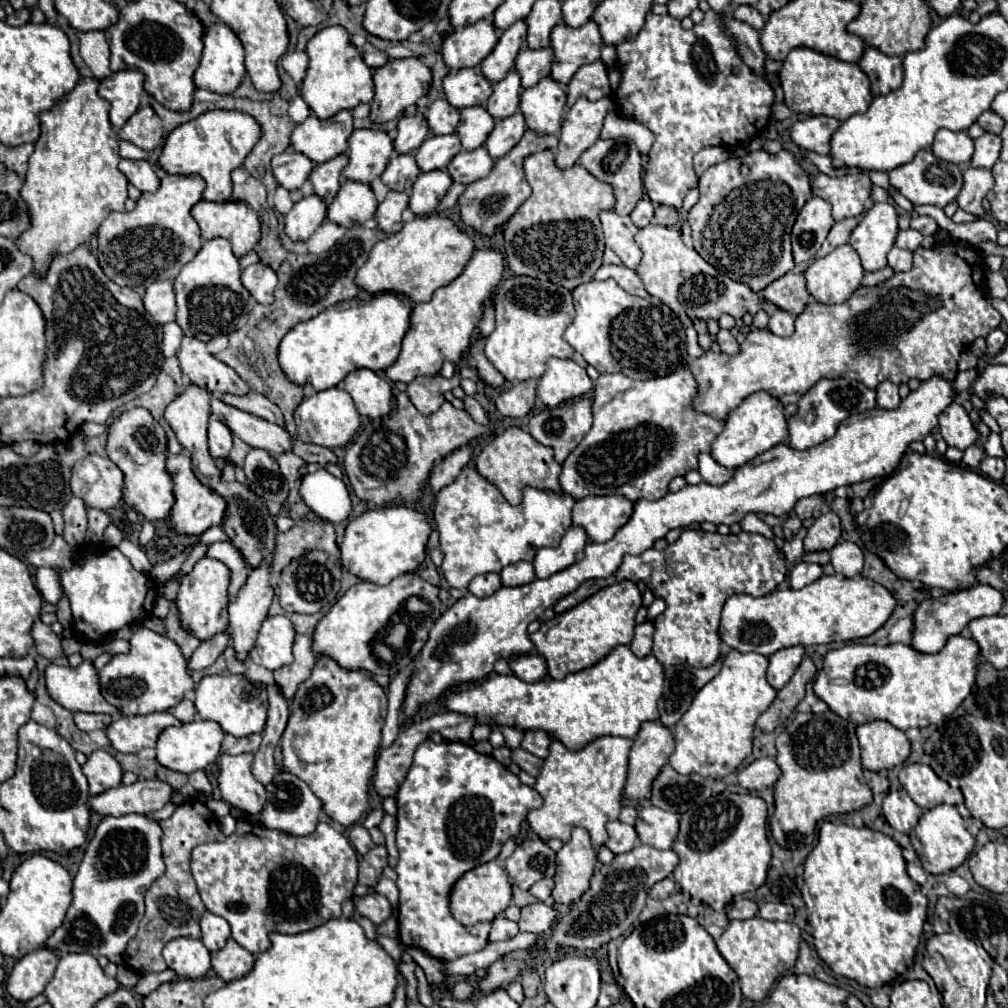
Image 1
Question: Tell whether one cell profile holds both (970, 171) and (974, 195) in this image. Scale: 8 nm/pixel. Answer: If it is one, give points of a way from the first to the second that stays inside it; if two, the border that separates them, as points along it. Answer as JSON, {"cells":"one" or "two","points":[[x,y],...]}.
{"cells":"one","points":[[972,183]]}

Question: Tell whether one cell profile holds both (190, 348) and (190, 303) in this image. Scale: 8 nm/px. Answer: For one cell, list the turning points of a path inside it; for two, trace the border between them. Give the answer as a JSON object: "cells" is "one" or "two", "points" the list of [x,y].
{"cells":"two","points":[[185,335],[198,338],[198,340],[202,340],[202,342],[207,343]]}

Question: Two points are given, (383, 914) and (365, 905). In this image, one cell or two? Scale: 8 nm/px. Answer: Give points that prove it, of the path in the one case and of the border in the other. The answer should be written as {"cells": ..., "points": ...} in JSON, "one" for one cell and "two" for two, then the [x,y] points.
{"cells":"one","points":[[373,912]]}

